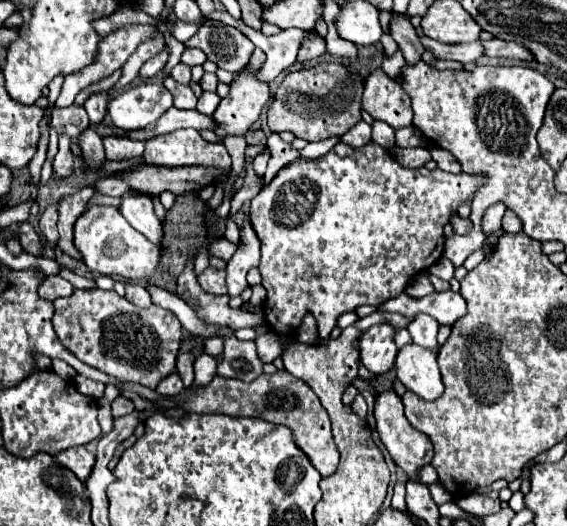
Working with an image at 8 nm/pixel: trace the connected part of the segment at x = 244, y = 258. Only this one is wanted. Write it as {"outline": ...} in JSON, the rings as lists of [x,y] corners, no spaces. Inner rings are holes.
{"outline":[[[246,213],[246,219],[242,223],[242,237],[240,237],[238,249],[226,267],[230,297],[240,295],[248,287],[246,273],[250,269],[258,267],[258,263],[260,263],[260,243],[258,243],[258,237],[254,235],[254,229],[250,227],[250,217]]]}

